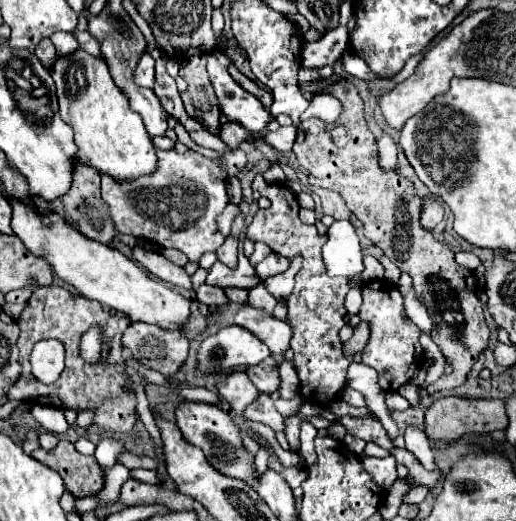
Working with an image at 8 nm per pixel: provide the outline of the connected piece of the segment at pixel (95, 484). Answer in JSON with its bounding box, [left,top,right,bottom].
[30,441,104,497]

